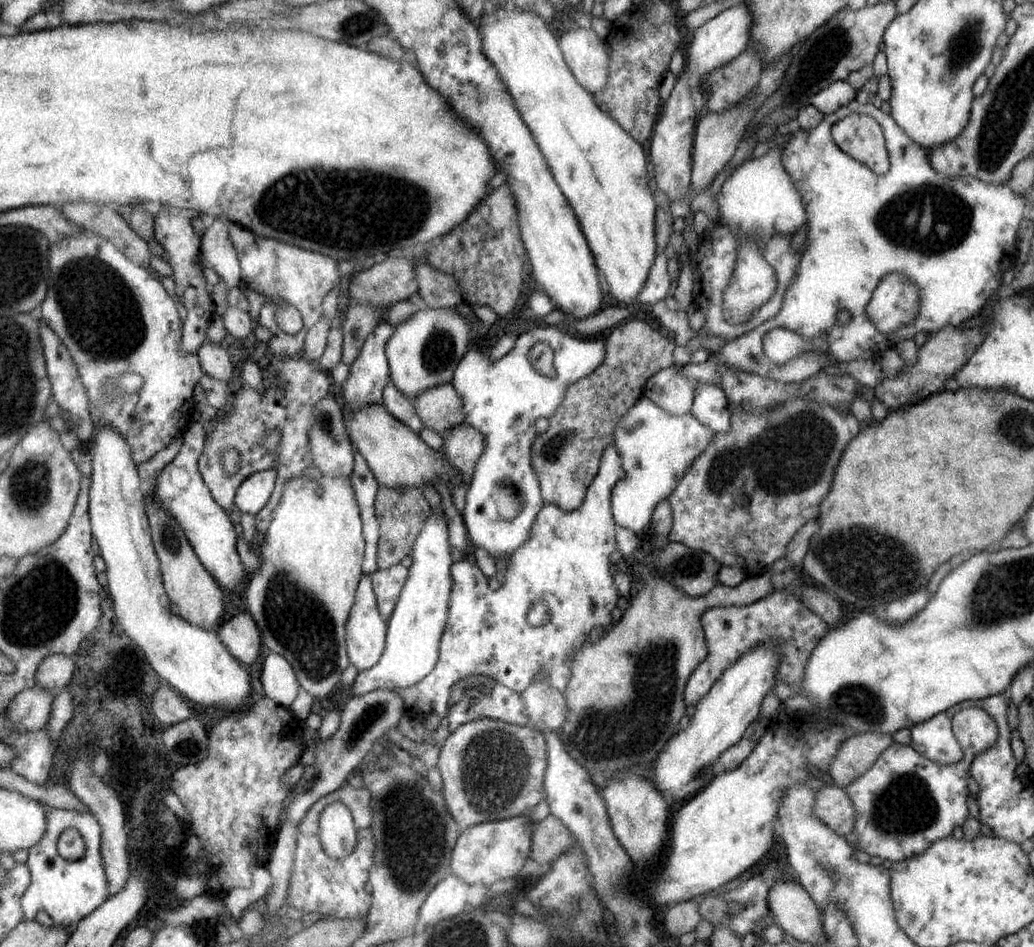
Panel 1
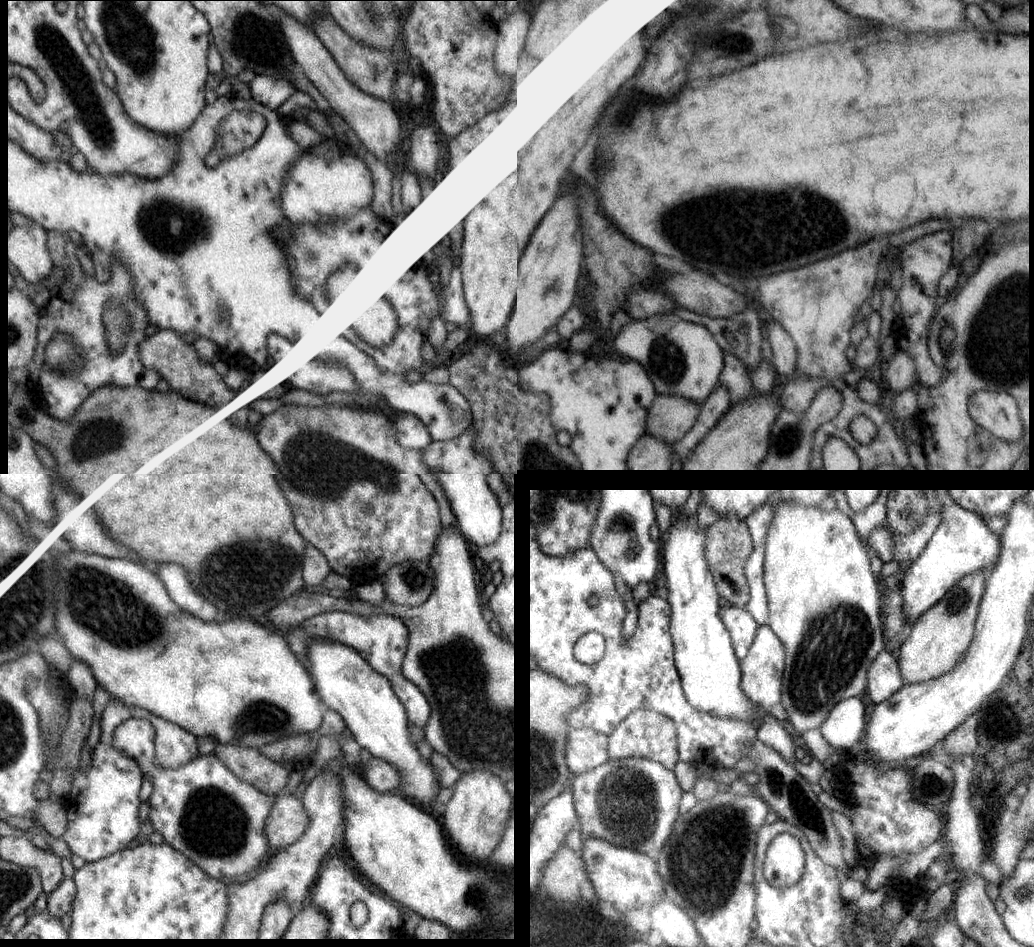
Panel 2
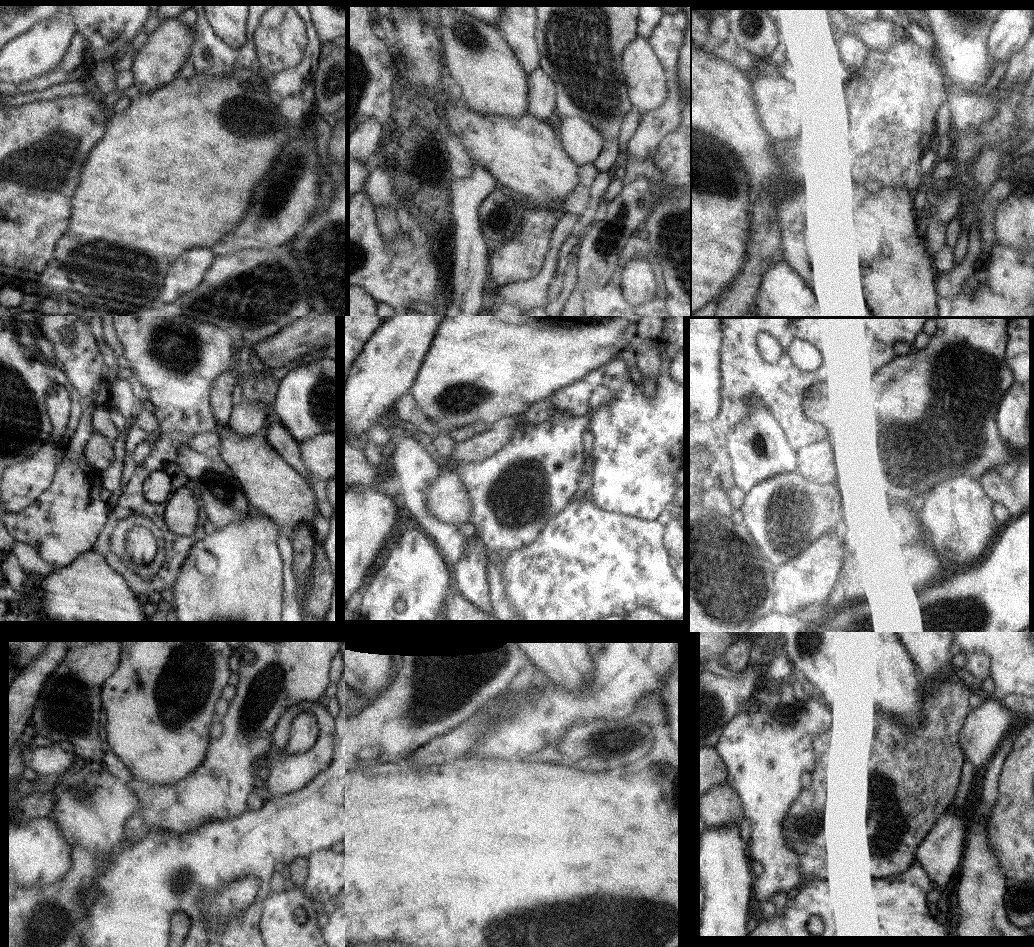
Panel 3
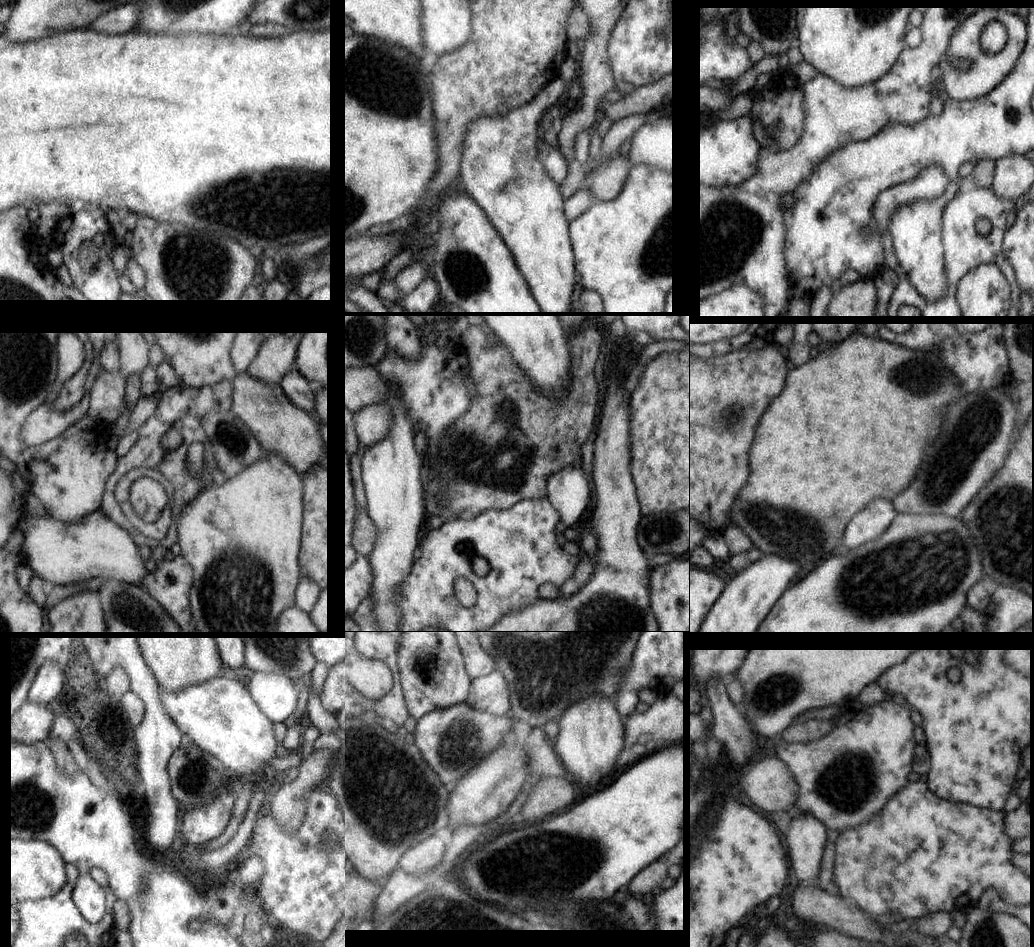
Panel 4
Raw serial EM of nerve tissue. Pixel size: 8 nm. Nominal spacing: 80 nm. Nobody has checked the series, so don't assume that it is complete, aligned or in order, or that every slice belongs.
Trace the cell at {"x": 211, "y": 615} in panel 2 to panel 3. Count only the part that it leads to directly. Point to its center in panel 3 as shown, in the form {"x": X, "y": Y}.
{"x": 187, "y": 273}

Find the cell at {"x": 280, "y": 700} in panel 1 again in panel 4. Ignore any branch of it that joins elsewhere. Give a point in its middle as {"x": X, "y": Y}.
{"x": 277, "y": 696}

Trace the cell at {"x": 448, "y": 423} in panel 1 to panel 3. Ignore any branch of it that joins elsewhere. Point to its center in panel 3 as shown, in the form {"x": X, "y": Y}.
{"x": 326, "y": 456}

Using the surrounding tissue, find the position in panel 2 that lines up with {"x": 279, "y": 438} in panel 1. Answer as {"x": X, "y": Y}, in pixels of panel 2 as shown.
{"x": 832, "y": 462}

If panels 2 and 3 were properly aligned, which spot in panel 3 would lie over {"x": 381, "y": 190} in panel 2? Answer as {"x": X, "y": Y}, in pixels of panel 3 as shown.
{"x": 982, "y": 238}

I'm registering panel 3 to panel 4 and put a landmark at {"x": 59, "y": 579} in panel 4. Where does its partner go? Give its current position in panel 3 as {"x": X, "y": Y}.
{"x": 409, "y": 15}

